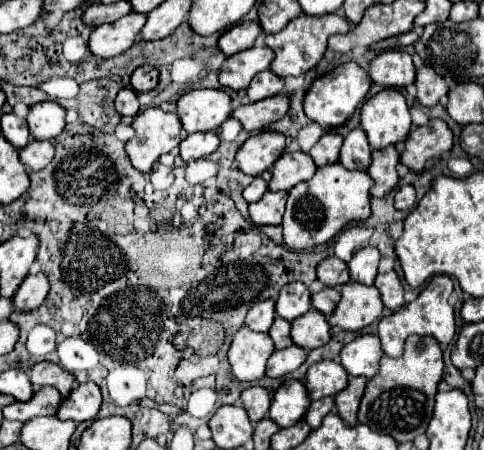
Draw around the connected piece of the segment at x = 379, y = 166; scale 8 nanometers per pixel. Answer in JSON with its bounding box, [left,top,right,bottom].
[368,145,400,197]

